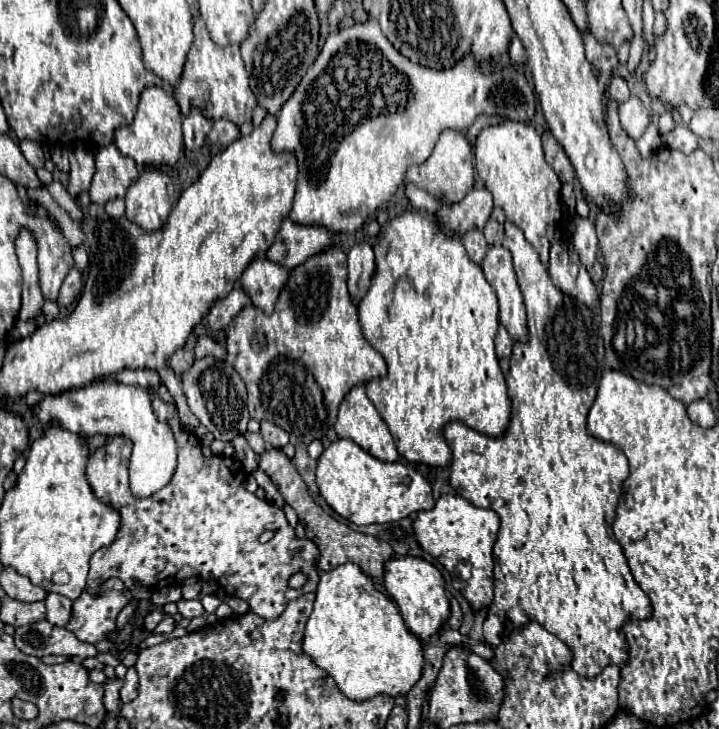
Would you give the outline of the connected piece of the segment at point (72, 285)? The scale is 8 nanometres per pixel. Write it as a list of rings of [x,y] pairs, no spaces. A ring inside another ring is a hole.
[[[71,269],[59,289],[59,297],[57,297],[57,305],[59,307],[71,307],[75,297],[81,293],[81,273]]]

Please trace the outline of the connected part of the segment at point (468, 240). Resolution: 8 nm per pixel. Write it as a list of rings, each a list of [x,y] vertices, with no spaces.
[[[471,229],[469,233],[465,233],[465,235],[461,237],[461,241],[463,241],[463,245],[465,245],[467,253],[469,253],[469,259],[471,259],[473,263],[481,265],[481,261],[485,259],[487,247],[489,247],[487,241],[485,241],[485,237],[483,237],[483,233],[481,233],[479,229]]]

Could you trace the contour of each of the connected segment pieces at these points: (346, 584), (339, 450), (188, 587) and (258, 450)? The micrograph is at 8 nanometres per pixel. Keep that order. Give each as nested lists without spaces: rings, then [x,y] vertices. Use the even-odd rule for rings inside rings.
[[[355,563],[339,565],[337,569],[321,575],[315,607],[305,627],[303,651],[319,669],[327,671],[333,677],[337,689],[353,701],[365,701],[381,693],[391,697],[405,695],[419,681],[419,675],[423,671],[423,653],[419,639],[405,627],[397,605],[385,593],[377,591],[373,579],[365,575]]]
[[[337,439],[321,453],[317,459],[317,485],[329,507],[355,525],[399,521],[435,505],[431,485],[413,467],[379,461],[351,439]]]
[[[197,577],[186,579],[182,583],[182,598],[186,600],[196,599],[201,592],[202,581]]]
[[[245,433],[245,439],[247,439],[247,443],[249,443],[249,447],[255,451],[255,455],[261,455],[261,453],[265,453],[265,441],[263,441],[263,437],[261,437],[261,433]]]

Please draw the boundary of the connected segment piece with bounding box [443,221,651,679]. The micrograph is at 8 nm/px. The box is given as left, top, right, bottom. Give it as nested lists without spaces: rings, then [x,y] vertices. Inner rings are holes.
[[[505,221],[503,229],[503,247],[513,255],[517,281],[527,305],[529,341],[515,343],[511,353],[507,387],[513,401],[513,417],[505,435],[493,439],[457,421],[443,429],[453,451],[451,485],[469,503],[491,503],[491,509],[501,521],[497,543],[493,547],[495,599],[483,621],[485,643],[497,647],[511,631],[525,627],[529,621],[537,621],[573,651],[571,669],[593,679],[607,665],[627,665],[629,651],[621,629],[629,621],[651,617],[651,601],[635,583],[611,527],[623,481],[629,475],[629,465],[625,453],[617,445],[597,441],[585,427],[601,373],[605,371],[603,339],[597,325],[593,335],[593,311],[583,303],[579,307],[573,297],[563,295],[551,283],[539,255],[531,243],[527,243],[519,227]],[[551,359],[559,359],[559,371],[553,367]]]

